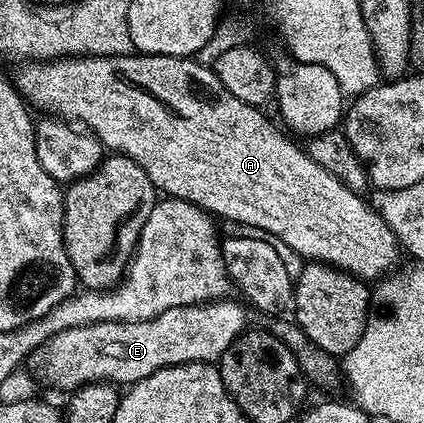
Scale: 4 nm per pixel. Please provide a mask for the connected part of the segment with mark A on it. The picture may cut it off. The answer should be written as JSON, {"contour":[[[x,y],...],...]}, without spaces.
{"contour":[[[134,51],[124,57],[27,61],[17,67],[16,88],[27,106],[85,127],[107,150],[136,162],[144,175],[152,179],[159,194],[190,201],[215,218],[247,225],[250,228],[247,230],[261,231],[306,257],[302,259],[345,269],[367,283],[389,274],[399,264],[398,239],[377,208],[369,205],[359,192],[348,188],[339,177],[317,165],[301,144],[289,141],[294,139],[281,128],[278,130],[262,114],[261,108],[236,99],[236,95],[220,83],[211,66],[188,57]]]}

